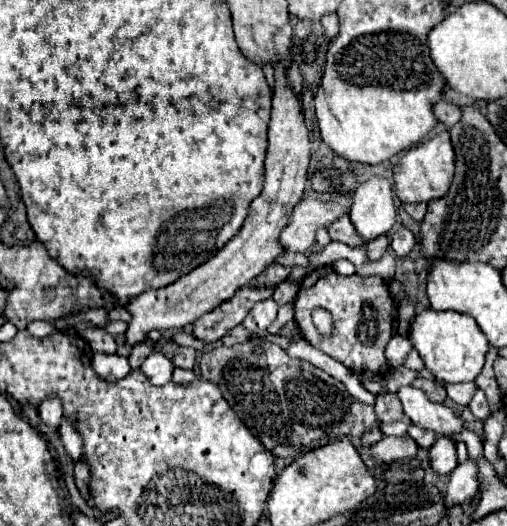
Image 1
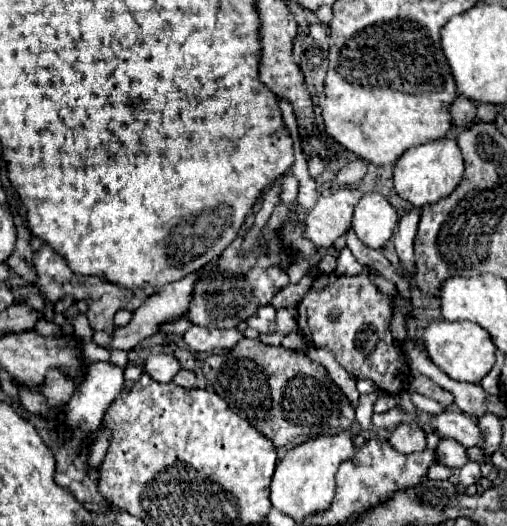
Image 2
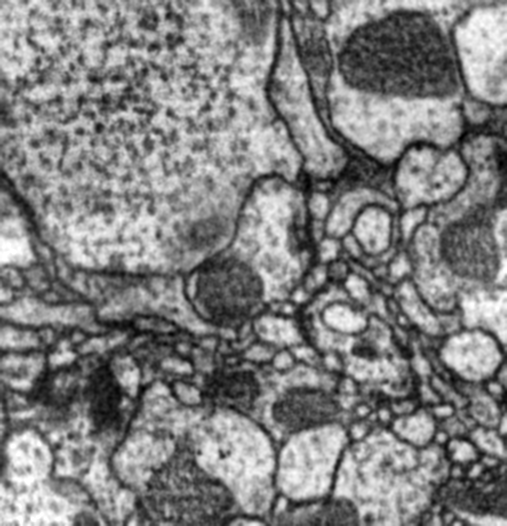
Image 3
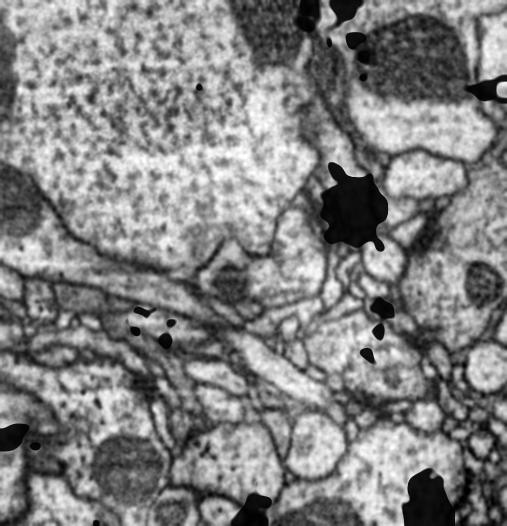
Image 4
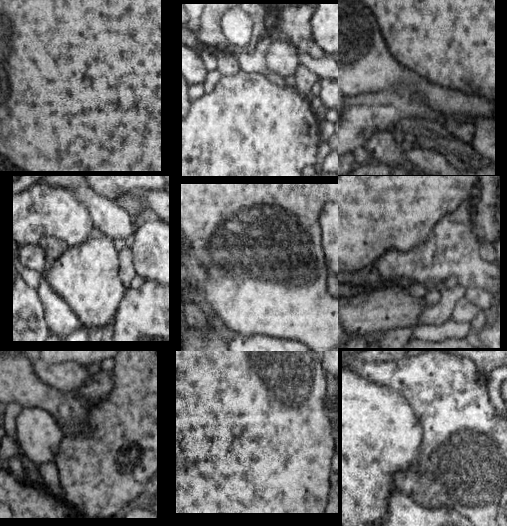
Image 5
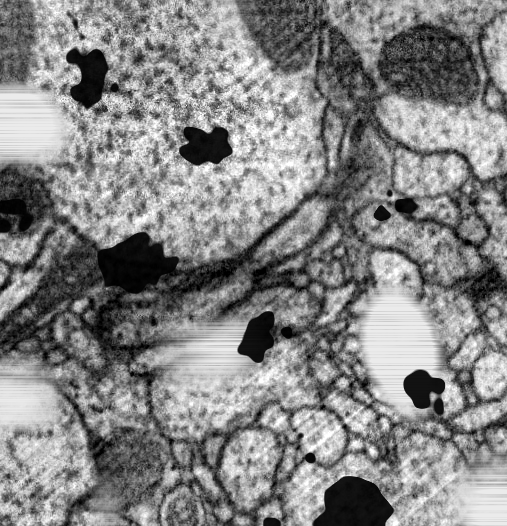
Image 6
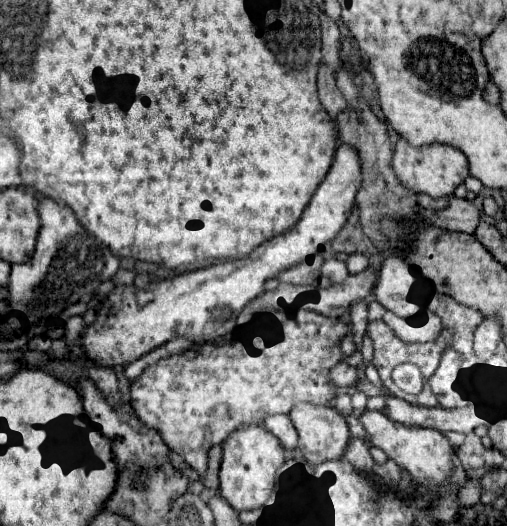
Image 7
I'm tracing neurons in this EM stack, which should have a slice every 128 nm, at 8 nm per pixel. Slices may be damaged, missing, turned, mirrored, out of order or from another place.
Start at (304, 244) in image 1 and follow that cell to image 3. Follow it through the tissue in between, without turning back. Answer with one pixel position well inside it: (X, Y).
(340, 221)

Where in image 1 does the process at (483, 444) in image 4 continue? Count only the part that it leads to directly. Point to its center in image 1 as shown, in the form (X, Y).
(442, 457)

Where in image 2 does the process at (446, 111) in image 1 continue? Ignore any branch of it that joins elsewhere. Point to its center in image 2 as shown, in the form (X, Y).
(463, 111)

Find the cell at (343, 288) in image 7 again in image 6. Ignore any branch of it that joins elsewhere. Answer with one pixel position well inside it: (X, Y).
(283, 308)

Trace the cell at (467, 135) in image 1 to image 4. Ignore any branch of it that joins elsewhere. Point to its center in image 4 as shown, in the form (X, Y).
(467, 263)

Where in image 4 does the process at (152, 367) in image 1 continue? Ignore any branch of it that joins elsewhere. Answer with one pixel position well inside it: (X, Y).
(220, 373)

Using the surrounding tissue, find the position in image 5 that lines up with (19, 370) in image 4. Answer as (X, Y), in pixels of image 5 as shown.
(361, 369)

